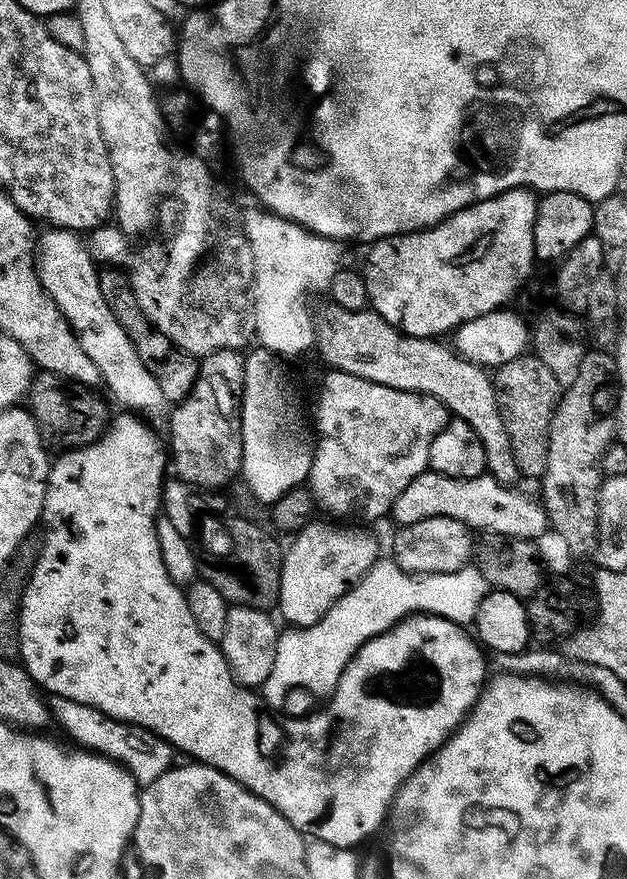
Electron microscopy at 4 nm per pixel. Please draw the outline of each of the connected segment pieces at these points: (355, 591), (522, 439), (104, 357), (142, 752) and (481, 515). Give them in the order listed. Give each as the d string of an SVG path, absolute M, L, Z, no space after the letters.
M377 559L372 568L351 588L314 626L309 628L289 627L288 632L281 631L276 638L276 653L274 654L274 666L270 670L270 678L262 685L262 699L269 709L283 709L286 694L295 688L305 688L312 692L313 697L331 697L336 691L338 682L342 678L342 670L351 662L353 654L366 643L373 640L383 632L388 632L392 627L409 614L427 614L441 616L447 620L453 620L455 624L468 626L475 621L478 614L478 606L484 596L487 596L490 587L482 574L475 566L469 566L462 570L454 570L454 574L430 574L429 576L417 576L410 572L404 572L396 565L395 559Z
M525 354L501 364L495 369L494 383L498 410L501 411L502 421L505 422L510 446L513 447L514 458L517 460L517 466L520 467L521 477L543 477L548 466L548 433L551 430L552 415L556 413L556 408L560 404L562 385L558 382L558 378L554 378L554 374L550 374L550 366L546 366L546 362L542 362L535 354Z
M49 227L38 236L38 268L52 299L59 304L73 332L80 338L80 345L94 366L98 366L103 387L112 391L111 399L121 404L121 409L136 414L152 412L165 403L158 382L137 354L132 337L118 322L100 289L98 265L92 261L83 239L66 228Z
M59 699L53 705L54 720L61 724L74 739L79 747L91 750L98 756L104 756L115 764L120 764L136 780L137 785L143 786L150 782L158 782L162 774L166 774L173 767L174 749L163 738L154 735L150 730L140 728L136 724L128 724L124 720L116 720L107 716L102 710L94 706L86 706L82 702Z
M426 470L395 500L392 516L402 526L420 522L423 518L448 517L478 532L536 540L549 529L547 509L539 499L534 500L516 489L487 472L472 479L454 479Z

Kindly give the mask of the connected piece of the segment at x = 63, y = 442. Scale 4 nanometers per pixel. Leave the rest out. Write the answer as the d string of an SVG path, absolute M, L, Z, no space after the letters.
M40 370L33 375L32 384L28 387L26 407L32 413L32 419L46 437L47 443L57 444L57 449L67 450L85 448L87 444L93 444L104 435L110 423L109 401L105 400L91 387L65 382L52 372Z

